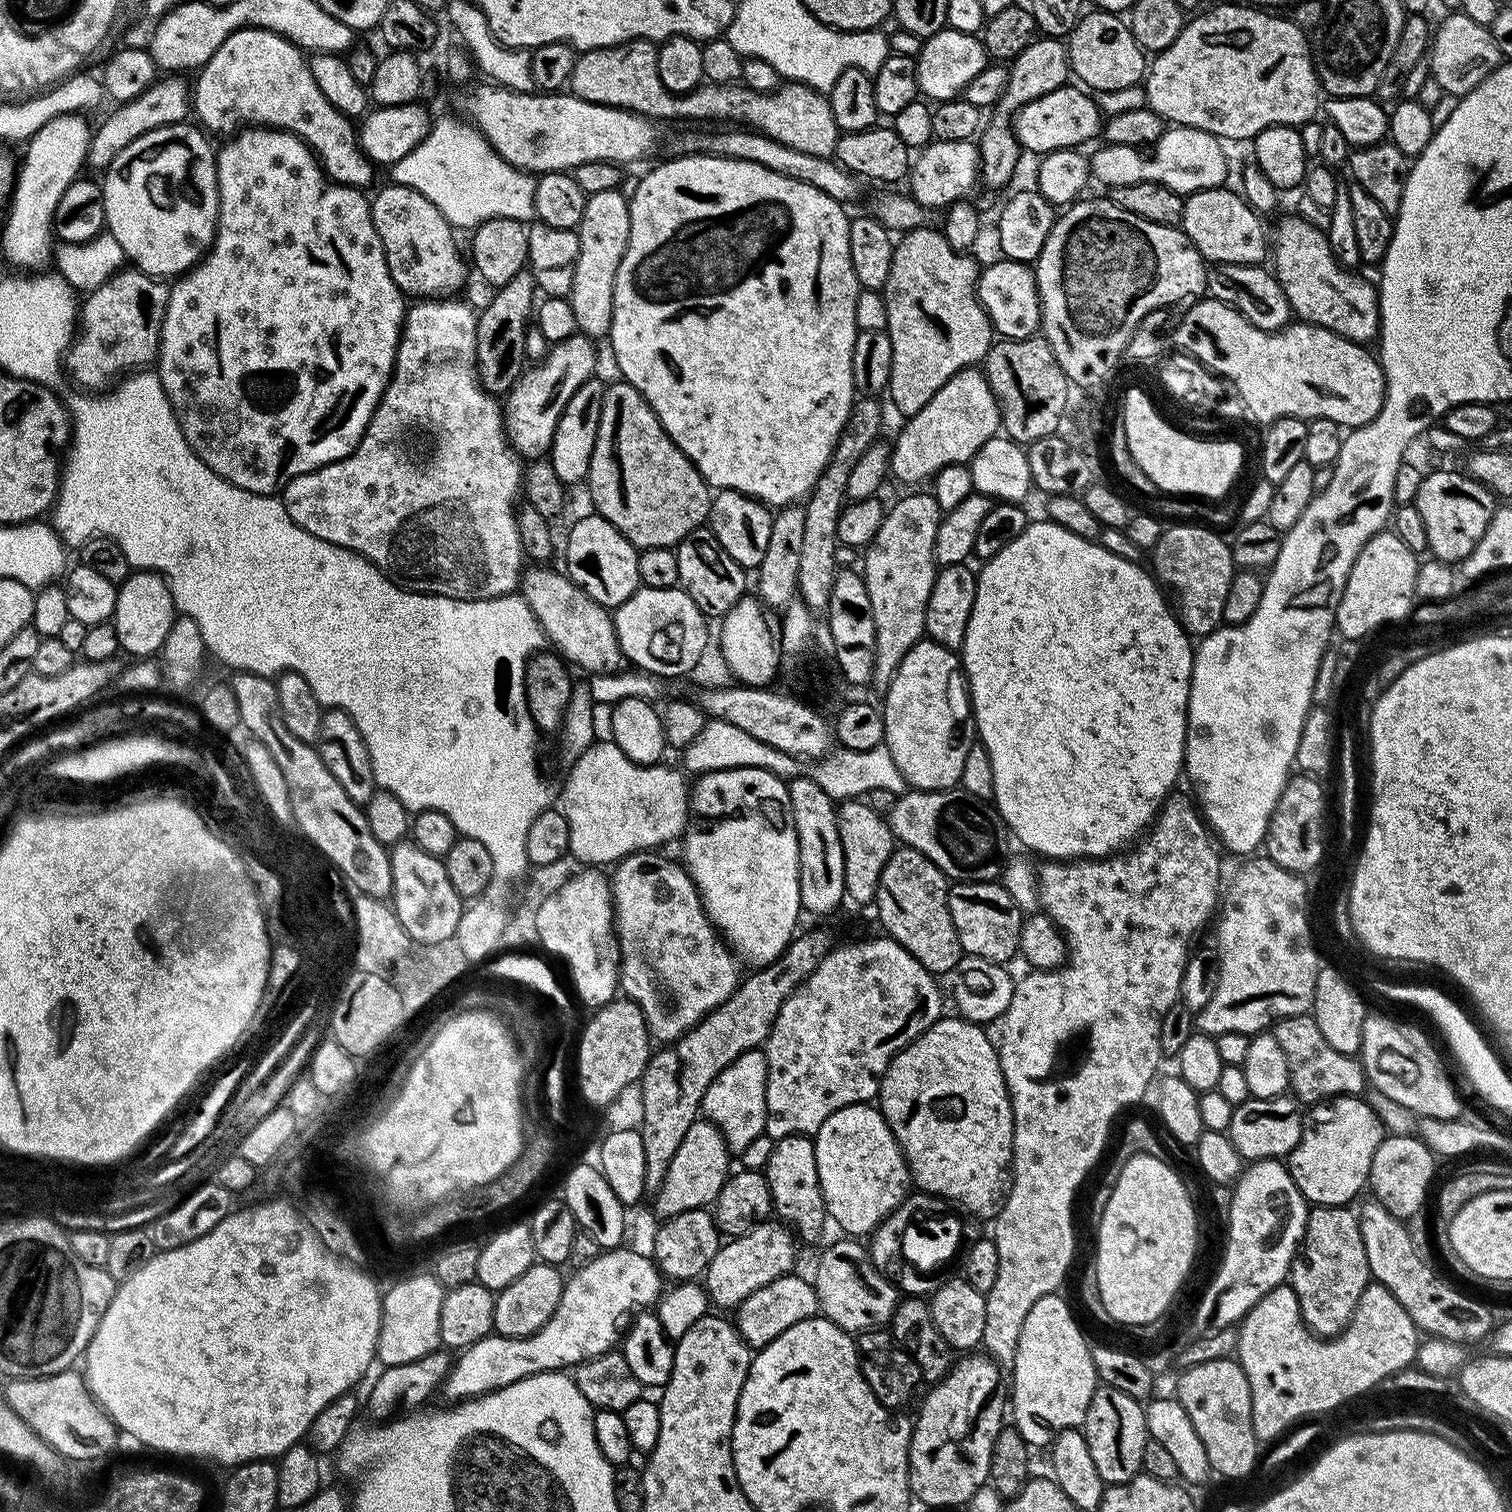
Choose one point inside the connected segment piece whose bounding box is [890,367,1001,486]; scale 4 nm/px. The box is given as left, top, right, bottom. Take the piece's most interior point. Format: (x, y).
(962, 416)

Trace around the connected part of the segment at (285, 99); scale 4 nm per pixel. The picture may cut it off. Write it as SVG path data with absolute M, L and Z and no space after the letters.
M239 28L237 32L230 34L230 38L226 38L226 42L222 42L222 46L218 46L214 55L199 69L197 76L200 77L196 84L194 80L190 104L194 109L194 116L197 116L195 119L209 133L217 132L220 138L228 138L249 126L280 128L283 132L293 132L315 152L325 176L333 184L367 189L367 184L372 180L374 165L360 148L357 125L343 112L339 112L328 101L326 94L322 94L322 90L318 90L318 82L314 82L312 65L306 59L305 53L285 36L279 36L265 28Z

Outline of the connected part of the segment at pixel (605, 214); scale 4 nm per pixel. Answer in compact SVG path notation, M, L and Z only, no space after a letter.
M602 190L602 194L588 197L582 210L582 218L578 229L578 262L574 266L574 286L566 299L574 310L576 331L591 338L607 337L614 310L614 278L618 278L618 266L622 266L622 258L626 254L626 246L630 238L630 200L620 190Z

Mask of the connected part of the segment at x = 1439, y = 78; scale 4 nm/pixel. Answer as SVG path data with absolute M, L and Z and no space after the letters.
M1459 10L1449 11L1447 15L1440 25L1435 25L1431 38L1430 76L1438 82L1441 93L1459 98L1478 87L1495 68L1500 67L1502 57L1489 25L1474 22Z

